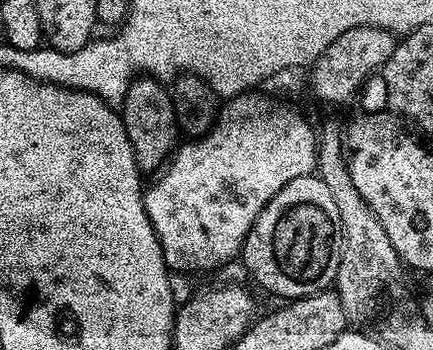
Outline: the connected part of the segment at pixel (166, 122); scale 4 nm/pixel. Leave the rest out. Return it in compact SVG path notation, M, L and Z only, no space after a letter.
M138 77L127 89L125 99L119 104L119 114L127 129L127 137L131 141L131 149L135 153L137 169L142 173L157 173L170 162L171 156L178 146L179 128L177 115L173 111L173 96L164 82L152 77Z

